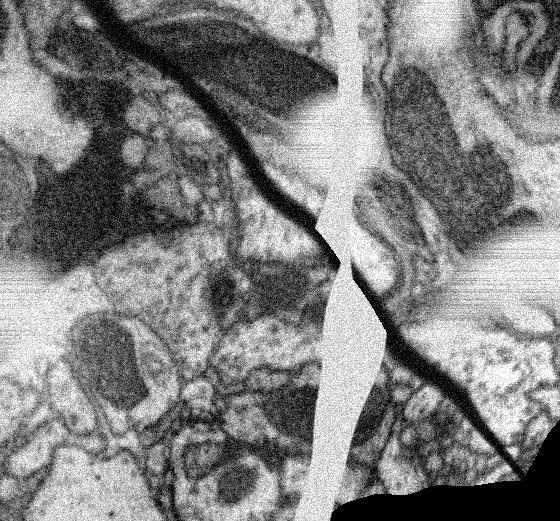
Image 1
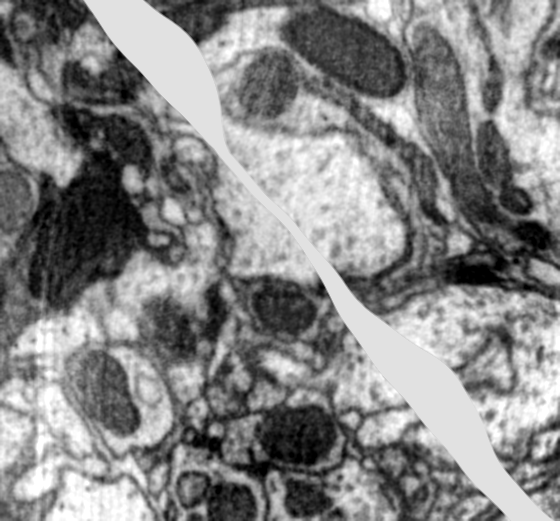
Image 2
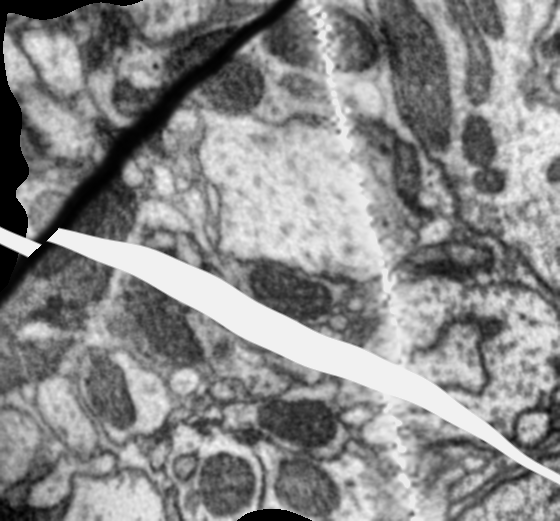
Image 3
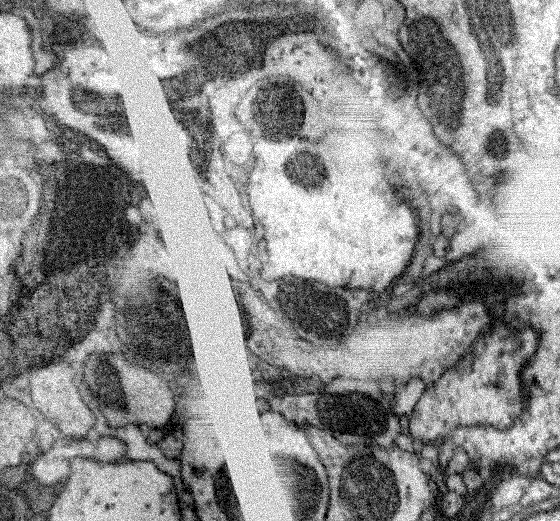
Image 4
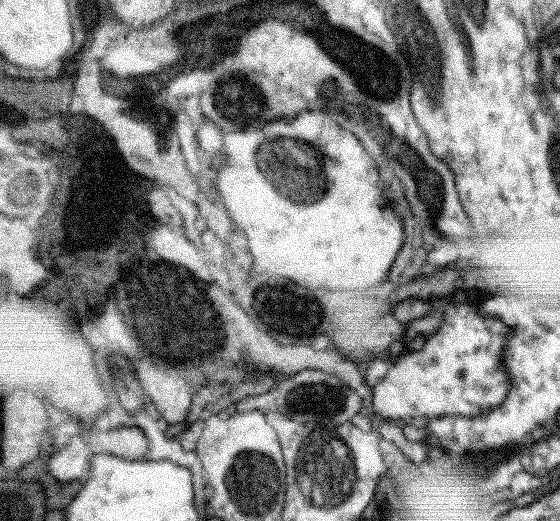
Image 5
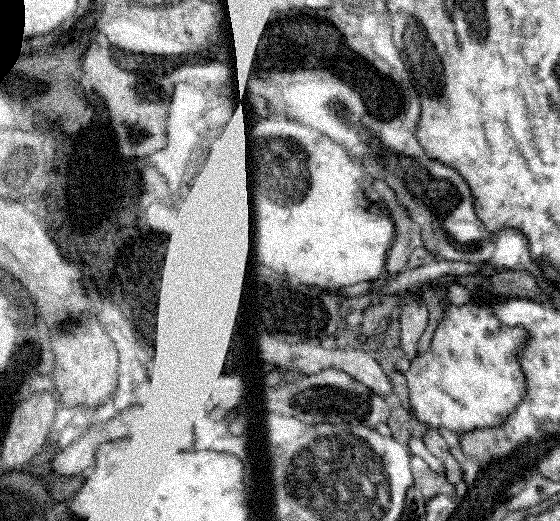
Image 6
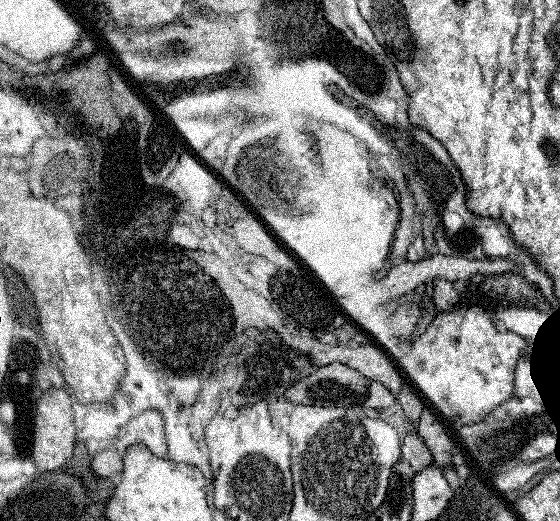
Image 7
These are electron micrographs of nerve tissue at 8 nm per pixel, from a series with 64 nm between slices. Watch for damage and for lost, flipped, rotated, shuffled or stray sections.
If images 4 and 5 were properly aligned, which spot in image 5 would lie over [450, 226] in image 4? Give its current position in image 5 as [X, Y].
[427, 243]

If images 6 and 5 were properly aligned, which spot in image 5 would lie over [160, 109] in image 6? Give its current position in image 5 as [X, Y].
[161, 134]

